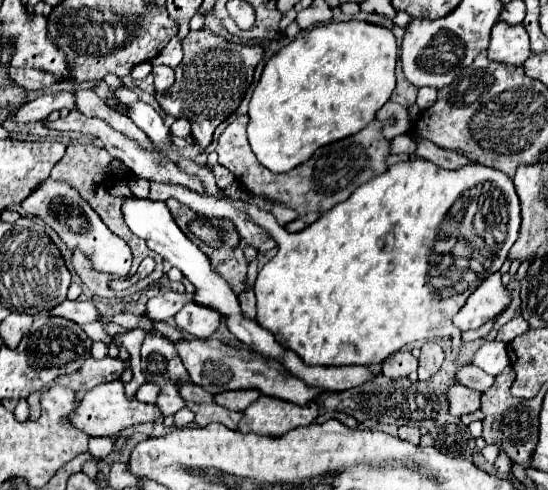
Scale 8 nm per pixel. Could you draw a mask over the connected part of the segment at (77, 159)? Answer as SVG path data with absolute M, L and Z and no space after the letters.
M70 143L70 145L66 147L66 153L64 153L64 157L60 159L60 163L54 165L50 177L62 179L62 181L68 181L70 185L74 185L74 187L78 189L78 193L82 195L82 199L88 201L90 207L102 217L104 225L106 225L112 233L116 233L118 237L122 237L126 243L130 243L130 249L132 249L132 271L134 271L134 273L136 273L136 269L138 269L138 265L140 265L140 261L142 261L144 257L154 257L154 259L158 261L158 267L160 267L162 257L158 257L158 253L154 253L152 249L148 249L146 243L144 243L140 237L134 237L134 233L130 233L128 225L124 223L124 215L122 215L122 203L124 203L124 199L122 199L122 197L114 197L114 195L108 193L112 181L111 178L108 177L107 168L114 159L115 158L108 154L107 151L98 149L96 145L90 145L90 143L88 143L88 145Z

